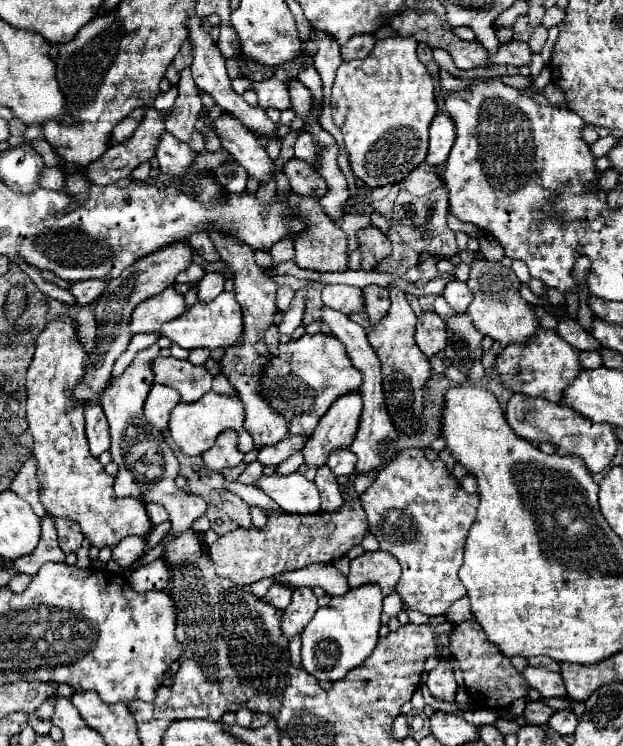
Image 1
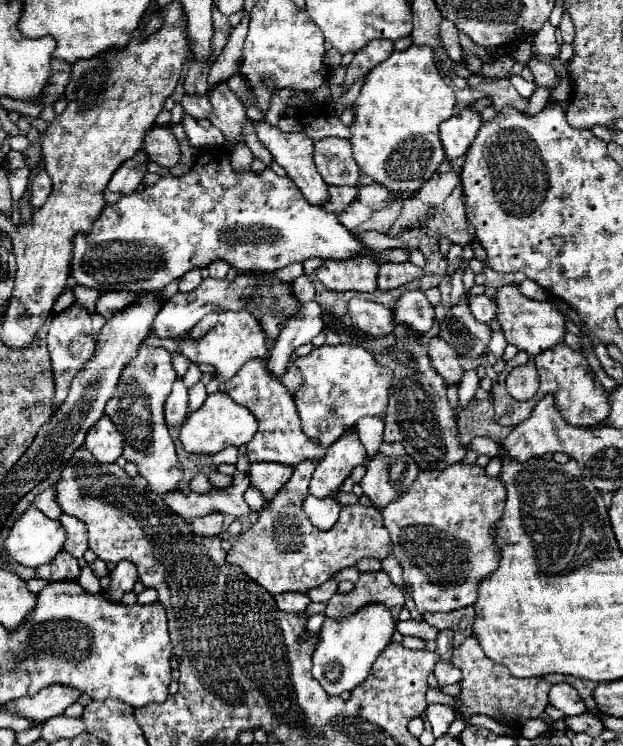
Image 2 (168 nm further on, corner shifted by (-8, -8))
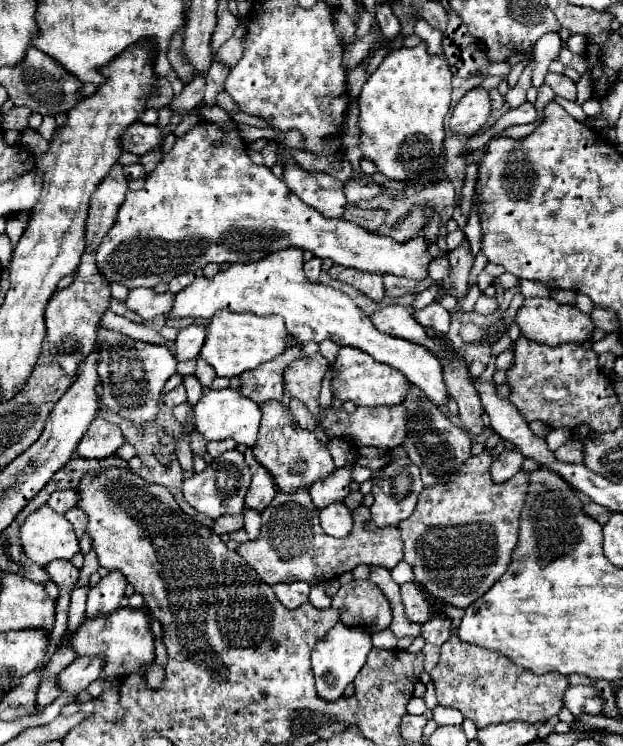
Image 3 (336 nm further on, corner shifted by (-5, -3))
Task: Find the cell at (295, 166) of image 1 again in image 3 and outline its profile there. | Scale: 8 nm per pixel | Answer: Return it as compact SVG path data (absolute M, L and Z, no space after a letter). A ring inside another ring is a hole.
M362 178L362 180L348 180L344 190L346 190L344 194L350 202L360 202L360 200L370 200L370 198L382 194L384 186L374 182L372 178Z

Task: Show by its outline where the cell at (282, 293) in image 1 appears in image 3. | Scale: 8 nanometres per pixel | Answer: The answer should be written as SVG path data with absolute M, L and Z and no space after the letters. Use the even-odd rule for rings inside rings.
M316 256L304 264L304 274L308 276L308 280L314 280L314 282L318 282L320 270L322 270L322 260L320 260L320 258L316 258Z

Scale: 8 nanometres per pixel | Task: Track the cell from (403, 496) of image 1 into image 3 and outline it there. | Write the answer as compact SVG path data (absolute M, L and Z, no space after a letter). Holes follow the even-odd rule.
M484 450L478 456L472 456L464 468L460 468L450 488L444 484L426 486L418 498L414 514L400 524L402 540L404 540L404 560L414 570L414 582L436 596L438 600L452 604L456 608L468 608L474 600L486 594L494 582L508 570L512 560L512 552L518 544L520 530L520 510L526 500L530 478L524 472L518 472L504 484L494 484L490 478L492 450Z

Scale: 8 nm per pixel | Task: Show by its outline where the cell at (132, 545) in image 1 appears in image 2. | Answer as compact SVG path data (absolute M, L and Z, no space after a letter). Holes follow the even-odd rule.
M119 561L109 577L111 587L107 589L107 595L111 601L119 601L125 591L133 589L133 583L137 581L137 567L131 561Z

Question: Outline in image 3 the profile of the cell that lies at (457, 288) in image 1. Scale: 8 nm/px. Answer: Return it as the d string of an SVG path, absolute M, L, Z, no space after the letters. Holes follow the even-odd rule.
M480 296L476 302L476 312L478 314L494 314L498 310L498 300L496 298L488 298L488 296Z

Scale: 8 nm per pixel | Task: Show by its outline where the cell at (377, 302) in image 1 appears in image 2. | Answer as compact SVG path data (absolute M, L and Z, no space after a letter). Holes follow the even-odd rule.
M405 291L395 307L393 307L393 317L397 323L401 325L409 325L413 329L417 329L419 333L429 331L431 323L433 323L433 307L427 301L427 297L423 295L423 291Z

